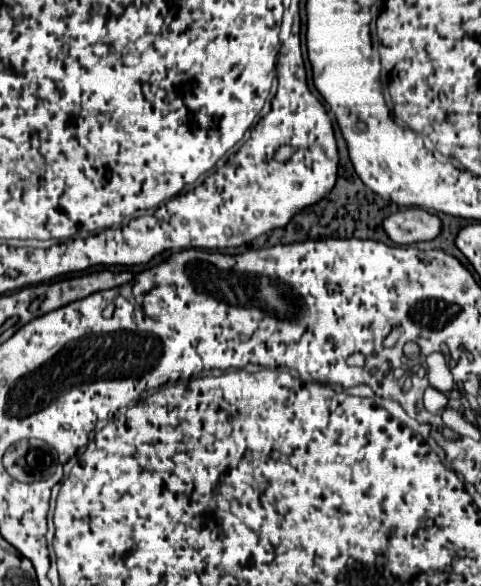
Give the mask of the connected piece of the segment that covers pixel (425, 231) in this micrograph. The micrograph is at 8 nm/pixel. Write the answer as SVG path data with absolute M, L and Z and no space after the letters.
M412 207L388 215L382 221L382 229L396 245L410 245L434 239L440 233L440 219L424 209Z

